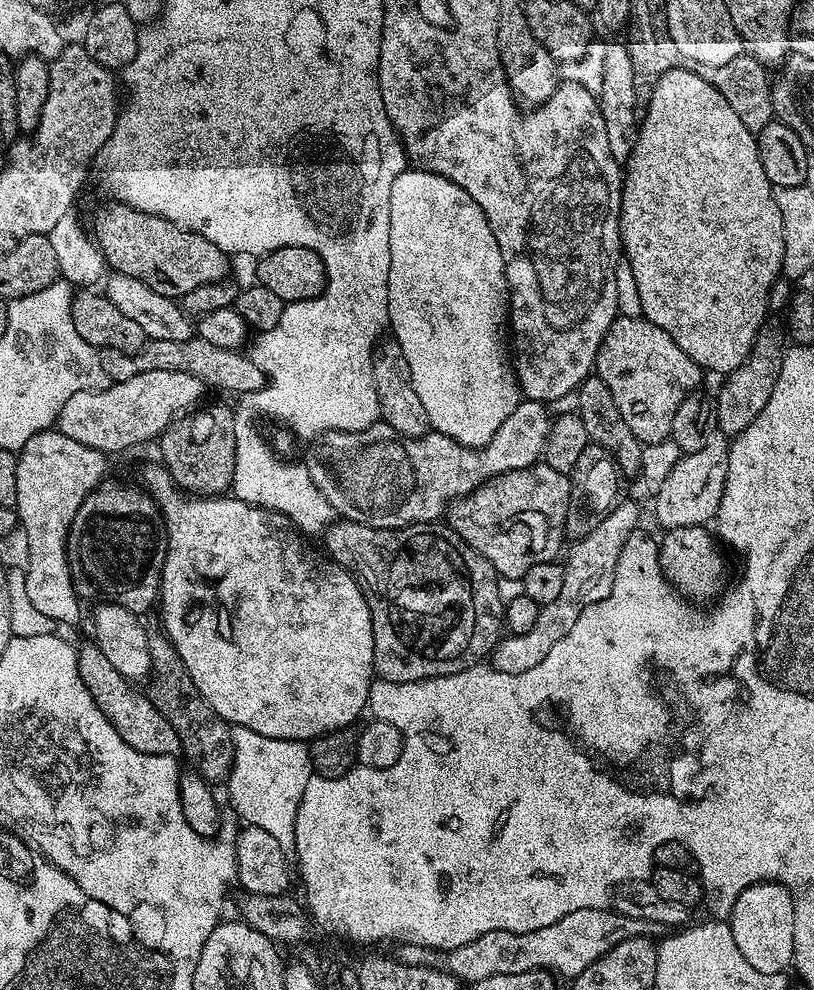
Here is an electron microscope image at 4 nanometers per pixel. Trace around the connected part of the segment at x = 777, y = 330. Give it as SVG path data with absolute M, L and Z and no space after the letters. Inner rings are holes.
M766 322L760 328L751 344L750 354L730 373L723 377L723 384L714 400L714 420L717 429L726 436L737 436L744 432L746 426L762 412L774 385L781 373L782 362L788 349L788 337L785 329L780 325Z

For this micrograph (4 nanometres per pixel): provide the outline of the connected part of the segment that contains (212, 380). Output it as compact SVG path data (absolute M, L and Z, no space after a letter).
M199 338L182 342L148 340L137 352L106 348L100 352L100 365L102 370L106 370L108 379L112 382L134 378L134 374L146 374L146 370L178 370L182 374L192 374L209 389L225 388L228 392L251 394L266 387L265 374L253 362L251 355L235 348L214 346Z

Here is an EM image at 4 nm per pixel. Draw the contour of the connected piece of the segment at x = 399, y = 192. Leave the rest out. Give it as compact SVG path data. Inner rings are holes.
M420 166L409 167L398 178L394 178L394 186L390 186L390 278L388 279L388 322L391 335L402 346L402 354L406 354L406 366L410 366L410 378L422 407L426 410L429 425L452 440L457 440L464 448L484 448L490 438L498 432L498 426L514 414L520 405L522 393L516 379L513 361L510 359L510 340L506 329L510 324L510 297L508 279L504 273L502 250L490 230L490 222L486 214L482 214L482 206L445 176L430 172Z

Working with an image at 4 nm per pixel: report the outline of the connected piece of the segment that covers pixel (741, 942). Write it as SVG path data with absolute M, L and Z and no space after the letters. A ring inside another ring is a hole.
M768 881L748 887L736 896L728 923L738 950L758 973L785 973L793 965L796 952L793 898L782 885Z

